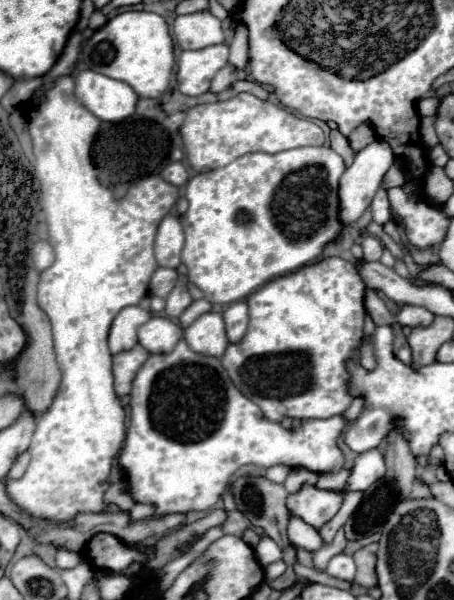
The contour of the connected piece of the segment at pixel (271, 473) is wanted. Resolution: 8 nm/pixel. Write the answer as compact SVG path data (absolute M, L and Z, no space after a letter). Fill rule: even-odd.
M274 465L274 467L270 467L268 471L266 471L266 477L270 479L270 481L274 481L274 483L284 483L284 479L286 479L286 475L292 471L292 467L288 467L288 465Z

